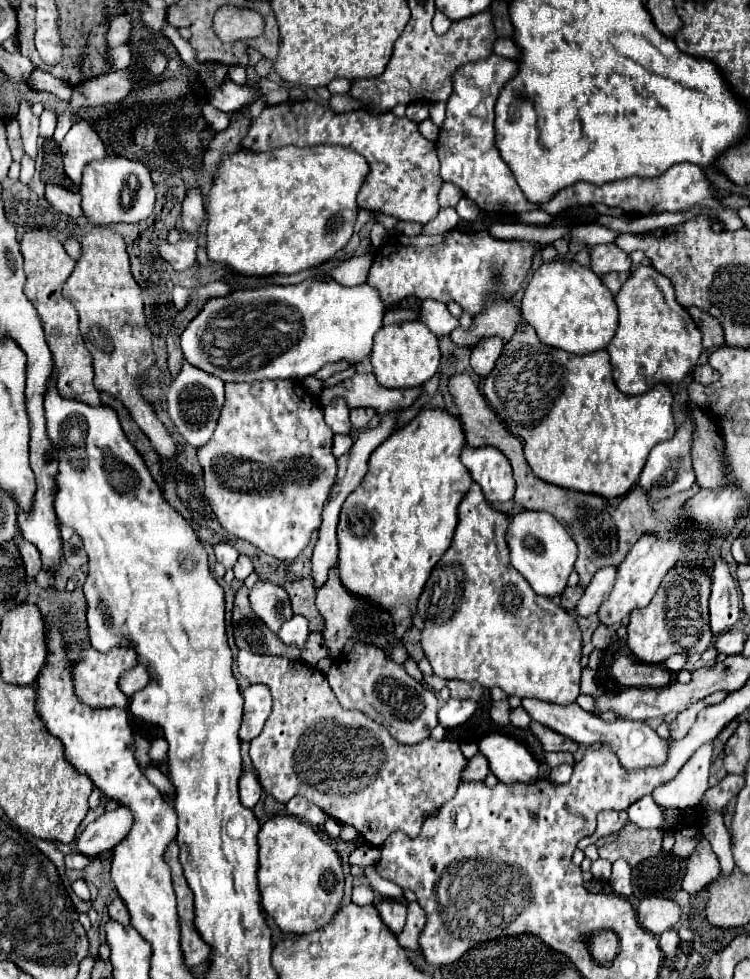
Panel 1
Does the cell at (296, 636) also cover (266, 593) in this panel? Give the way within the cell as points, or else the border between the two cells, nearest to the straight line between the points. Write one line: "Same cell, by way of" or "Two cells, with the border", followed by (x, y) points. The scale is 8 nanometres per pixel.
Two cells, with the border (276, 633), (280, 630), (282, 623), (286, 622), (287, 620), (290, 620), (294, 615)

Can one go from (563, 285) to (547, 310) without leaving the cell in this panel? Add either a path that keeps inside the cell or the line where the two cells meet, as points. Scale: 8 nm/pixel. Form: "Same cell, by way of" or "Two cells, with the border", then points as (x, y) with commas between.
Same cell, by way of (543, 301)

